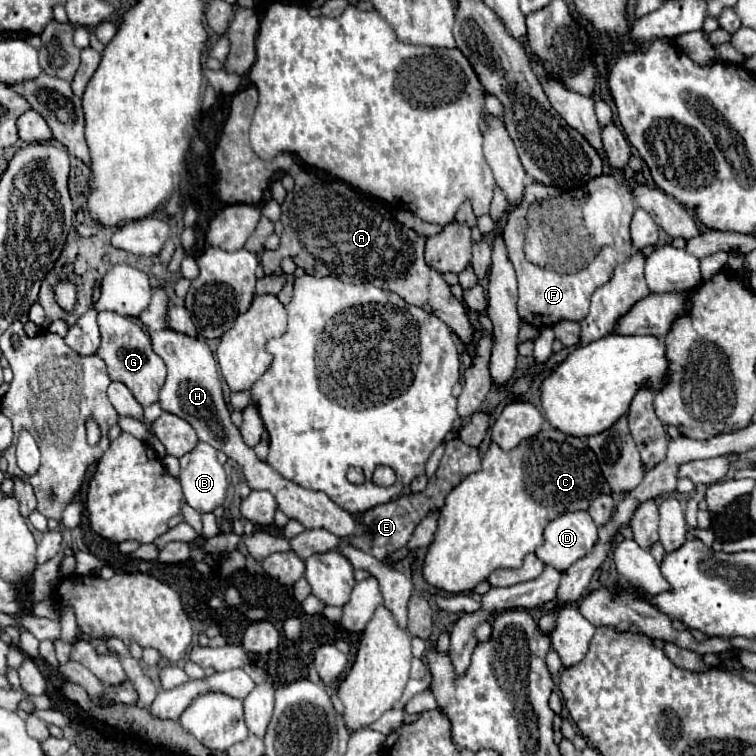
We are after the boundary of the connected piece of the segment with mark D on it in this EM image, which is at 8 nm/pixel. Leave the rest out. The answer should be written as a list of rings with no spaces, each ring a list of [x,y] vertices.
[[[588,511],[564,513],[550,521],[544,531],[544,545],[536,549],[536,555],[546,565],[566,571],[594,547],[596,539],[598,527]]]

